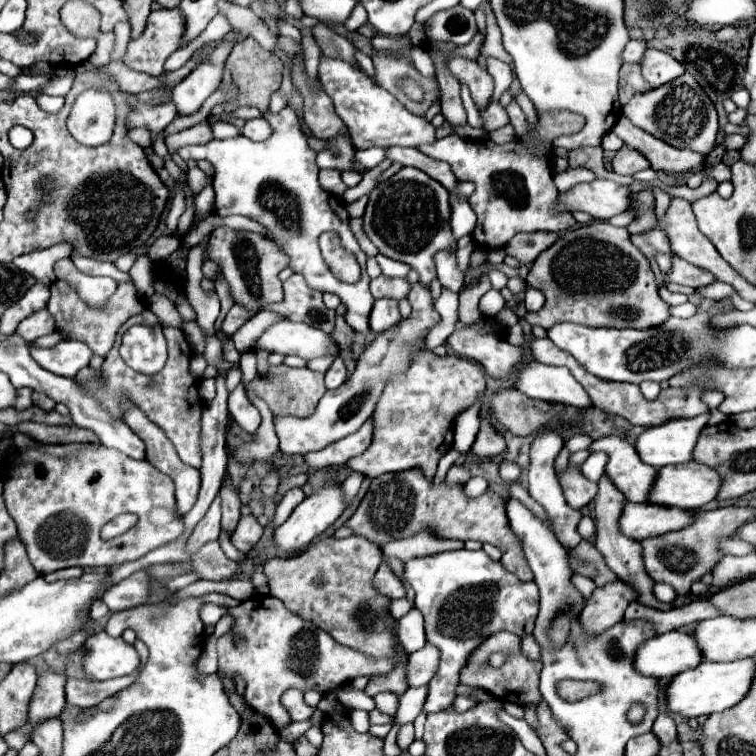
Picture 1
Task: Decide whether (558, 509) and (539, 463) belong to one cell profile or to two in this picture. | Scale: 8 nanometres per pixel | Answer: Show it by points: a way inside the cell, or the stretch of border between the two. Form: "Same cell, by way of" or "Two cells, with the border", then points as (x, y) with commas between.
Same cell, by way of (545, 486)

